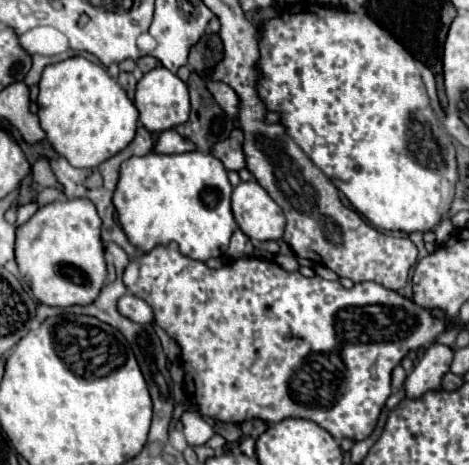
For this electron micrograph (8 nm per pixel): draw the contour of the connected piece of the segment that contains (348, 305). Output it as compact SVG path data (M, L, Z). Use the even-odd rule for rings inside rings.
M174 243L162 247L154 247L150 253L140 253L134 257L126 271L124 271L124 285L128 291L140 299L144 299L152 311L154 311L154 321L180 345L180 357L182 357L182 367L184 367L184 383L186 383L186 393L188 397L198 405L198 411L206 417L212 417L222 423L242 423L244 419L262 419L266 423L278 423L286 417L300 417L300 419L310 419L318 423L322 429L326 429L336 441L342 441L344 437L350 437L354 441L362 441L370 437L370 433L376 427L378 415L390 397L390 373L392 369L402 361L408 351L416 351L418 347L430 347L434 339L446 329L444 319L434 319L426 309L418 307L414 301L402 297L396 291L390 291L374 281L366 283L356 283L352 289L344 289L338 281L326 281L322 277L308 279L302 273L288 273L284 271L278 263L268 261L268 259L256 259L256 257L244 257L238 261L232 261L220 269L210 269L200 261L194 261L190 257L184 257Z

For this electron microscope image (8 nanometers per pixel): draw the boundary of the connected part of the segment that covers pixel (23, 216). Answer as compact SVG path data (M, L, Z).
M36 199L30 201L30 203L26 203L26 205L22 205L22 207L18 209L18 221L16 221L16 227L22 225L22 223L26 223L36 211L38 211L38 203L36 203Z

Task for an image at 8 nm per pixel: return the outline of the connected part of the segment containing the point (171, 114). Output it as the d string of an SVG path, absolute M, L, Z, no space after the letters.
M156 67L142 75L136 87L134 105L140 111L142 125L152 133L162 133L166 129L174 129L176 125L186 123L190 113L190 99L188 99L188 87L182 83L174 73L166 71L164 67Z

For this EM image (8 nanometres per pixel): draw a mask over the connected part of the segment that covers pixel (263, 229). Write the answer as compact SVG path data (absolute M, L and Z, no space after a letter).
M256 181L234 187L232 213L238 227L254 241L278 241L286 227L282 209Z

